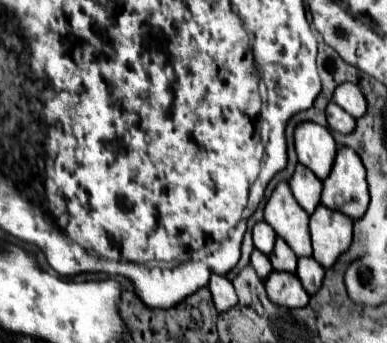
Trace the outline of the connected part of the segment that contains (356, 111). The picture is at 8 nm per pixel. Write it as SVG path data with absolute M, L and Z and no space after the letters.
M339 84L335 88L335 96L333 96L333 102L339 104L345 112L349 112L353 118L361 118L367 110L367 102L365 102L365 96L363 92L359 90L357 84Z

